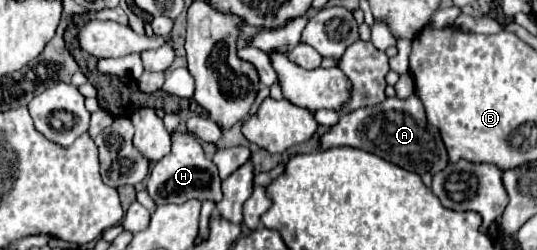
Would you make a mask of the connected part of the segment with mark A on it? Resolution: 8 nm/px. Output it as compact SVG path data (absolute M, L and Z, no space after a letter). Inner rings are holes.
M394 96L394 98L386 98L382 104L376 104L374 108L360 108L350 114L342 114L340 122L332 126L332 130L324 134L320 142L322 150L332 146L352 146L372 152L420 176L426 172L430 174L442 172L448 166L448 152L440 138L440 130L426 120L422 102L416 96L410 96L406 100Z

